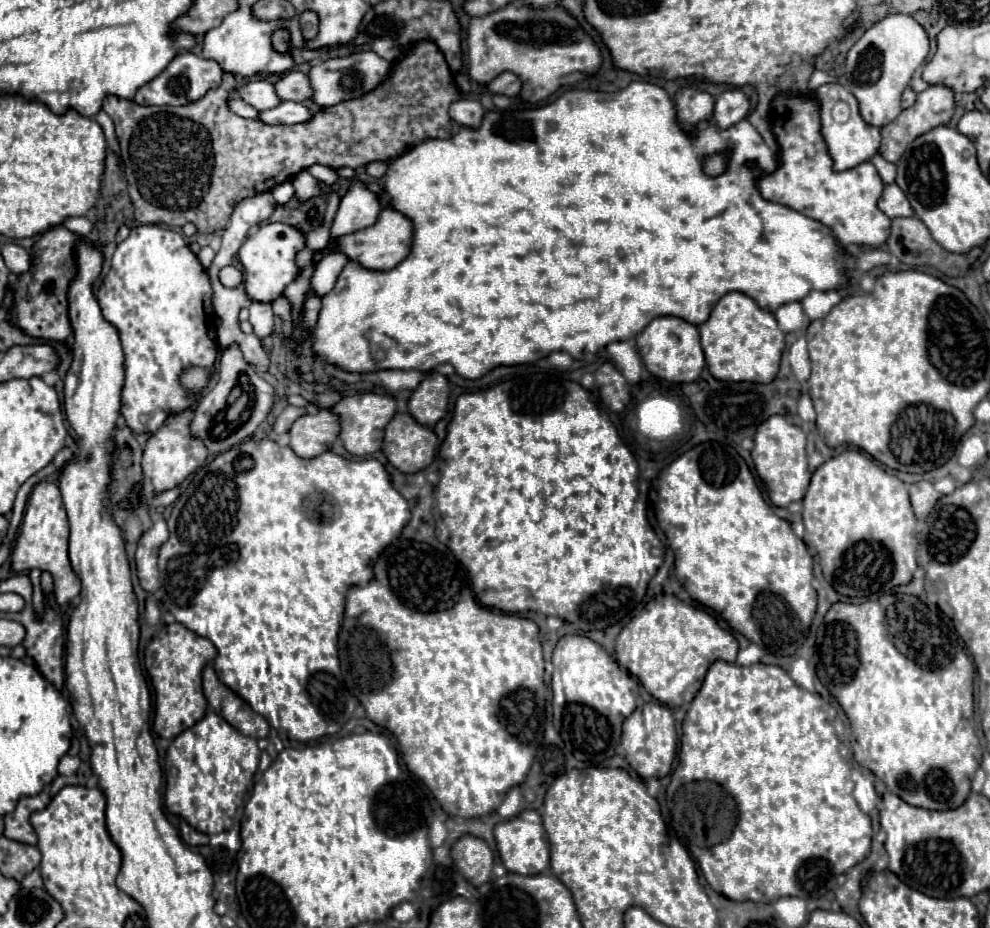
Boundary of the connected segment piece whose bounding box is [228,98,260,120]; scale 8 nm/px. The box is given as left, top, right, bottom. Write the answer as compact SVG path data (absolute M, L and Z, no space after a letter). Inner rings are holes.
M230 98L230 102L228 102L228 106L238 114L238 116L244 116L244 118L260 118L260 112L256 110L256 108L252 108L250 104L246 104L244 100L240 100L240 98Z

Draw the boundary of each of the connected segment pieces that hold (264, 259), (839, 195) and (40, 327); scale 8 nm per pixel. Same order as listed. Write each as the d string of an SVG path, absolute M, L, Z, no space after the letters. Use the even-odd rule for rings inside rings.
M282 222L262 224L254 234L250 234L236 252L238 262L244 266L244 288L248 298L256 302L274 302L278 296L282 296L284 288L300 274L296 254L304 248L306 236L298 228Z
M776 96L771 103L770 127L780 144L778 170L760 178L758 188L770 202L778 202L826 224L842 246L882 246L888 240L892 220L880 212L878 198L884 182L872 162L834 172L824 138L820 136L818 102L806 96Z
M56 226L42 234L42 238L32 248L32 268L28 274L20 276L20 282L14 286L14 304L10 322L22 328L30 336L40 336L42 340L68 340L72 336L70 316L68 316L68 286L76 276L76 242L90 242L84 236L78 236L64 226Z

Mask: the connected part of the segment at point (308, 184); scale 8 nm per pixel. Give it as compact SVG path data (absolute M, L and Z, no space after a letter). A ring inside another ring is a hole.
M308 170L296 174L292 184L294 184L295 196L300 202L309 201L320 194L320 182Z

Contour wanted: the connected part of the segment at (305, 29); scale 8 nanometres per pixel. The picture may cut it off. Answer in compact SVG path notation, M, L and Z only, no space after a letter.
M304 11L300 17L300 27L303 37L306 40L311 40L318 34L319 18L315 12Z

